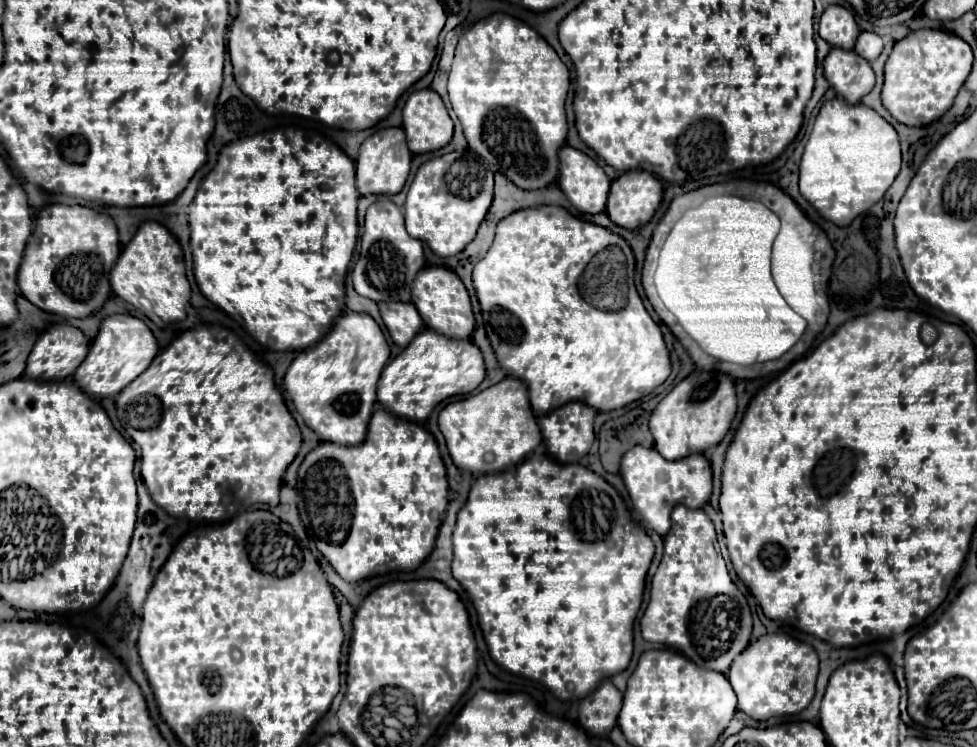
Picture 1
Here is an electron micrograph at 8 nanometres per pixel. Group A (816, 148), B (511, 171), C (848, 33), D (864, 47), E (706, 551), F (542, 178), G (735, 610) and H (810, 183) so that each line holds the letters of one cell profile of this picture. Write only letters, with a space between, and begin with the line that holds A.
A H
B F
C
D
E G

